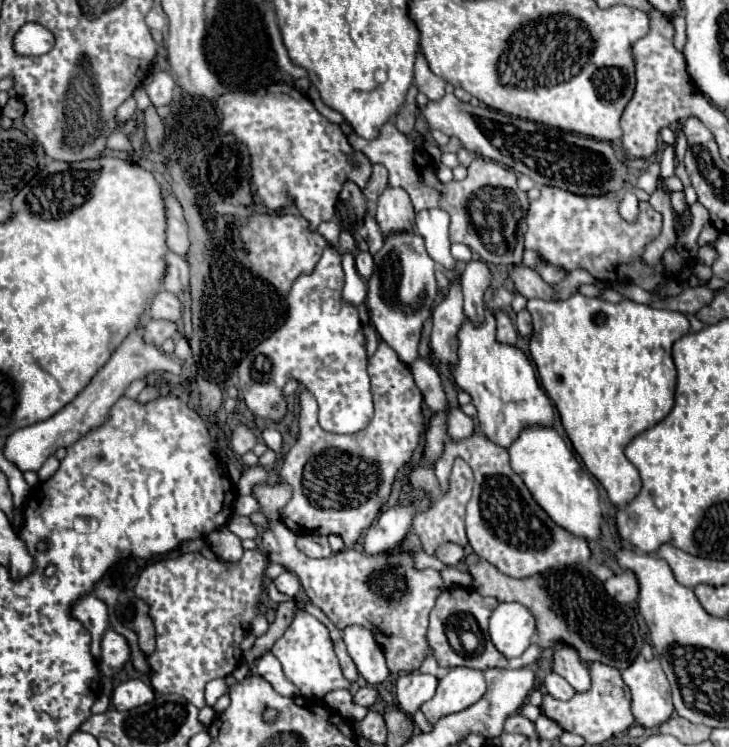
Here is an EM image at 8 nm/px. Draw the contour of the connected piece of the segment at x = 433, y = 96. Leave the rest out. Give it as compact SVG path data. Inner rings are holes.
M418 54L416 58L416 68L414 68L414 84L418 88L418 92L426 94L430 102L436 102L444 96L444 86L446 82L442 78L438 78L436 74L432 74L432 70L428 68L428 62L422 54Z

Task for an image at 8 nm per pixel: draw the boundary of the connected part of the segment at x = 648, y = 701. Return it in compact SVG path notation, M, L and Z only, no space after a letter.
M638 656L622 672L622 678L632 692L632 712L640 726L654 728L672 716L670 684L658 658L644 660L644 656Z

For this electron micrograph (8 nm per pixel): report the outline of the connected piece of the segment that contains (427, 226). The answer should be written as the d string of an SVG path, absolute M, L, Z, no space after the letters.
M438 208L422 210L416 214L416 232L424 238L424 246L430 258L442 264L446 270L456 270L458 262L450 254L448 224L450 216Z

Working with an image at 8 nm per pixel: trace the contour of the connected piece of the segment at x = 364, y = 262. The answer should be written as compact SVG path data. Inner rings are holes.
M358 252L356 254L356 270L362 278L370 278L372 272L374 272L374 262L372 262L372 256L368 252Z

